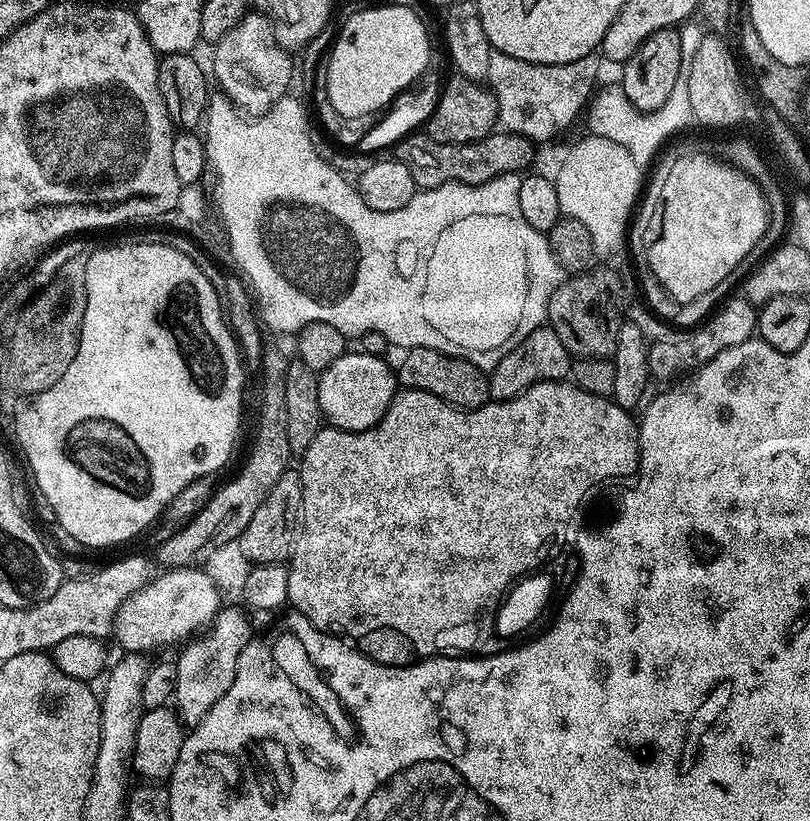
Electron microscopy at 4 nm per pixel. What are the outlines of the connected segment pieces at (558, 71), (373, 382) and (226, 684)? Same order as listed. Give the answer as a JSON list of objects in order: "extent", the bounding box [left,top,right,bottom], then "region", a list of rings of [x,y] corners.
[{"extent":[486,49,601,143],"region":[[[493,49],[486,76],[489,91],[496,99],[497,117],[513,135],[522,135],[538,143],[566,129],[589,103],[600,72],[601,59],[595,54],[574,62],[538,64],[522,62]]]},{"extent":[318,350,398,432],"region":[[[355,350],[345,351],[318,376],[318,402],[323,419],[343,432],[361,432],[373,428],[386,414],[398,391],[398,376],[383,356],[371,356]]]},{"extent":[174,607,254,726],"region":[[[221,607],[206,630],[189,639],[179,649],[180,657],[175,657],[178,682],[174,707],[181,723],[186,726],[195,726],[198,722],[202,722],[202,718],[206,718],[214,702],[218,702],[218,698],[222,698],[222,694],[226,694],[226,690],[230,690],[234,682],[238,670],[238,658],[254,638],[252,624],[248,621],[249,613],[243,607],[240,608]]]}]

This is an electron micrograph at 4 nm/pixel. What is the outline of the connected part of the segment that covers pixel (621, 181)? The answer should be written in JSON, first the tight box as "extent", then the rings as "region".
{"extent":[554,134,643,259],"region":[[[591,134],[585,135],[585,137],[567,152],[557,176],[554,176],[560,212],[563,217],[582,222],[586,226],[586,230],[589,230],[593,239],[597,259],[616,258],[626,248],[628,222],[640,192],[643,169],[640,164],[634,161],[630,152],[618,142]]]}

